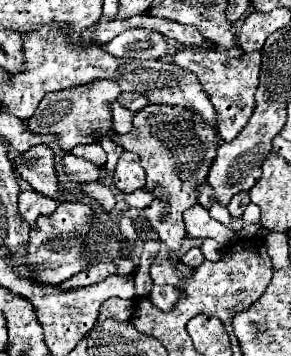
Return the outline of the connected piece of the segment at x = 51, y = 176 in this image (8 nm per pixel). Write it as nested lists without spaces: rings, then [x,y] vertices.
[[[32,146],[26,150],[20,160],[16,162],[16,172],[40,194],[50,196],[54,200],[76,200],[76,194],[64,192],[58,188],[58,172],[56,172],[56,160],[54,152],[44,146]]]

